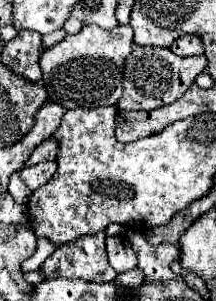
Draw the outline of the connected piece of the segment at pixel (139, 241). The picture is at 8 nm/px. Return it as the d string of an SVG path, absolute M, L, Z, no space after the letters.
M129 231L127 239L139 259L139 269L145 273L145 281L169 281L175 279L169 265L179 261L179 245L177 243L161 243L159 247L151 247L140 231Z

